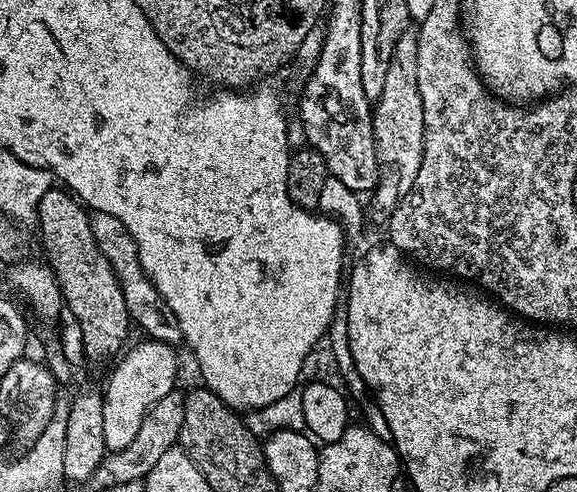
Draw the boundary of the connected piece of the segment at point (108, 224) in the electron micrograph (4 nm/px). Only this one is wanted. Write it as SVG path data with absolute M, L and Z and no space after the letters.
M92 211L89 223L91 232L95 232L95 244L99 244L99 250L103 256L107 256L107 262L115 272L119 280L119 288L123 288L123 300L127 300L127 312L132 325L142 330L145 336L155 341L177 344L182 341L179 320L175 320L175 312L167 306L165 301L159 296L155 284L145 275L143 264L139 260L139 248L137 242L123 228L120 220L115 220L115 216L107 216L107 212Z

